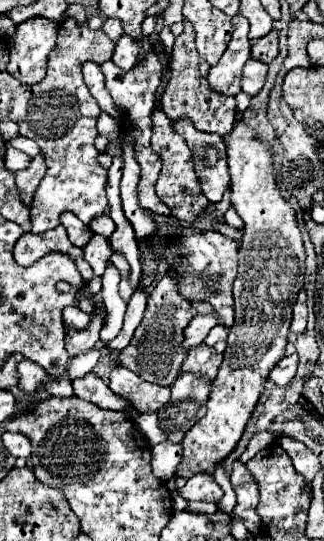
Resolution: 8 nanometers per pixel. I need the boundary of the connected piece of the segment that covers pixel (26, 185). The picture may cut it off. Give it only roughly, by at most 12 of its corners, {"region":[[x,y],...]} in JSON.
{"region":[[34,157],[16,173],[16,185],[26,207],[46,173],[44,157]]}

